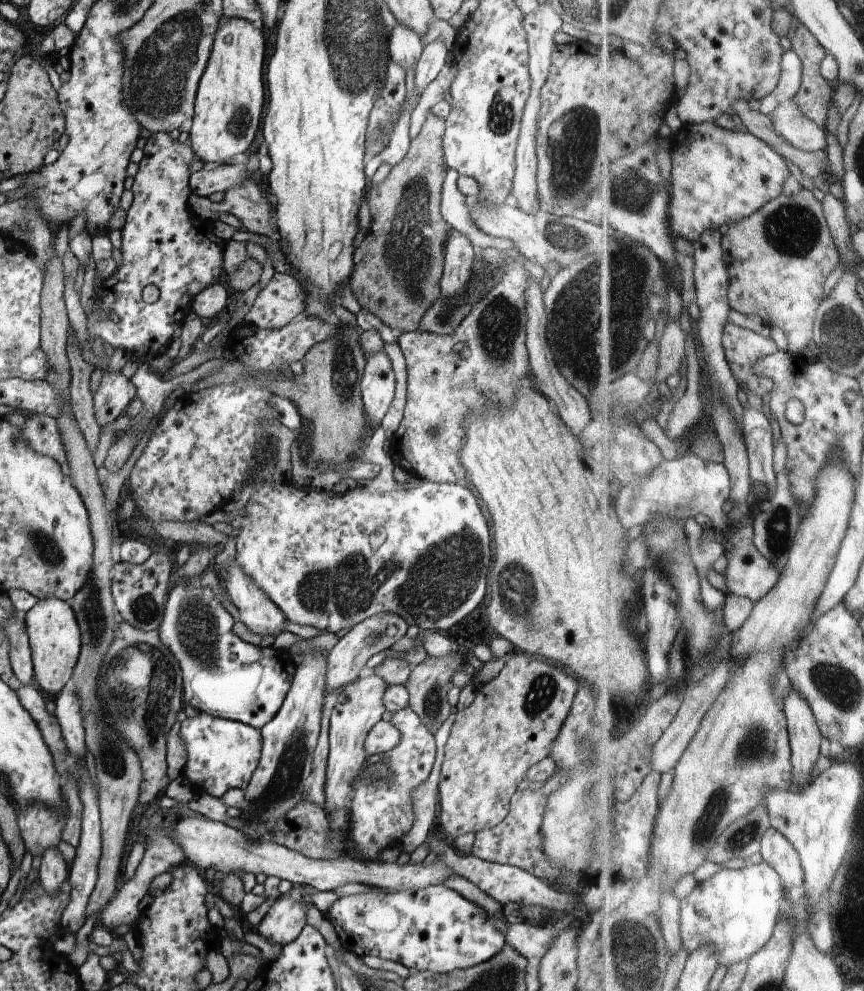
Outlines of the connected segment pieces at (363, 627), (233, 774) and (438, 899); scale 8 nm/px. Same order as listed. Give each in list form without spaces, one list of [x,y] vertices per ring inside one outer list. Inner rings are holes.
[[[390,612],[366,618],[360,624],[353,626],[326,656],[326,684],[324,684],[326,695],[330,694],[332,690],[356,680],[373,661],[380,657],[382,651],[390,650],[390,647],[406,634],[408,627],[406,620],[402,620],[400,616],[390,614]]]
[[[203,712],[181,722],[180,736],[184,740],[188,758],[183,775],[196,793],[206,793],[221,798],[230,788],[246,790],[258,768],[262,750],[261,730],[238,721],[210,716]]]
[[[432,885],[417,891],[388,892],[374,888],[372,892],[344,895],[332,904],[325,916],[334,926],[343,948],[356,956],[379,956],[384,960],[400,962],[411,970],[446,973],[486,962],[505,946],[505,936],[482,917],[482,908],[444,885]]]

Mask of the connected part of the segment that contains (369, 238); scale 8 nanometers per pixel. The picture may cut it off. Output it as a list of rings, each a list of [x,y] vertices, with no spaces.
[[[430,110],[416,138],[411,140],[406,158],[393,166],[384,182],[366,191],[371,224],[354,253],[354,272],[350,289],[361,309],[365,309],[392,330],[407,333],[419,330],[419,324],[430,306],[441,298],[440,279],[444,270],[445,243],[453,226],[441,214],[441,188],[447,173],[442,154],[445,120],[436,118]]]

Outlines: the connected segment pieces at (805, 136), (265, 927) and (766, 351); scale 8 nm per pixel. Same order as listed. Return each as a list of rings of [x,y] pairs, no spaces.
[[[795,98],[780,106],[773,114],[773,119],[778,130],[792,144],[809,151],[829,150],[828,131],[808,118]]]
[[[302,885],[280,895],[258,923],[257,933],[270,944],[280,946],[286,946],[298,938],[307,925],[307,906],[312,904],[313,893],[314,888],[311,885]]]
[[[731,322],[726,329],[725,345],[740,384],[746,385],[750,391],[756,391],[759,396],[776,390],[774,378],[760,376],[756,372],[756,364],[760,360],[780,351],[776,340]]]

